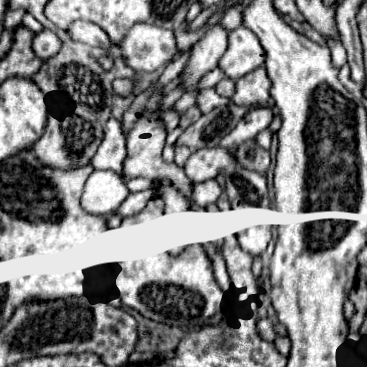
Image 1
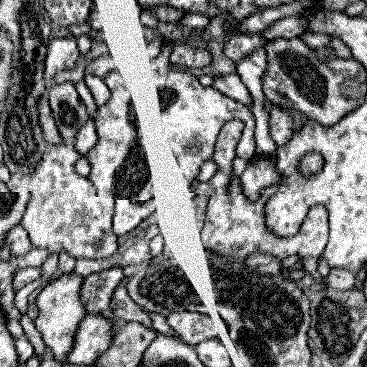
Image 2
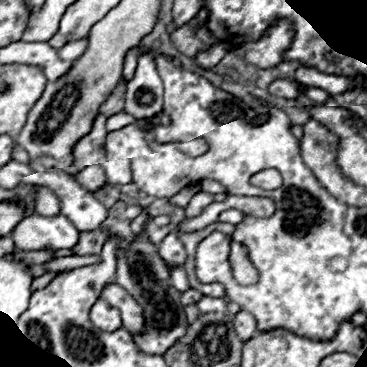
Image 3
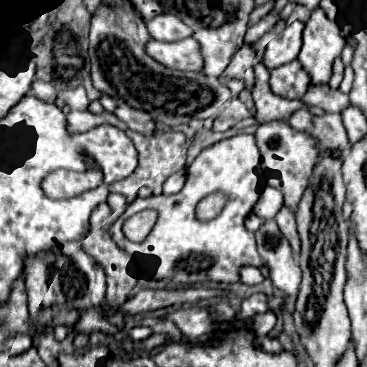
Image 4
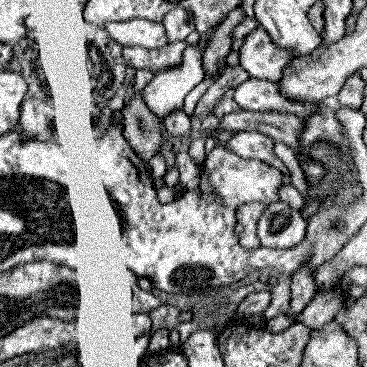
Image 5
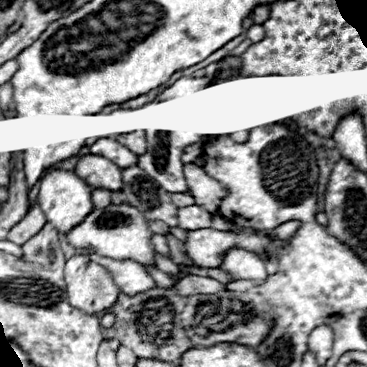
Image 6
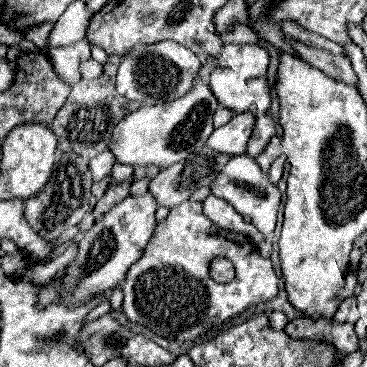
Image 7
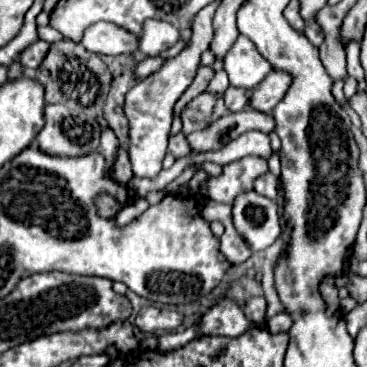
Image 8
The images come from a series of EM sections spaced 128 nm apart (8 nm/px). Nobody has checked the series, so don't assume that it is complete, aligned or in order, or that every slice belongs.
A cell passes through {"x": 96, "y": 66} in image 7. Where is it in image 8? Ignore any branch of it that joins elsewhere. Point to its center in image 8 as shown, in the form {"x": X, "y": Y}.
{"x": 32, "y": 58}

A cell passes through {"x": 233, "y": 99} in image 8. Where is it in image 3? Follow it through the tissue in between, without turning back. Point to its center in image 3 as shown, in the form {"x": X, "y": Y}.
{"x": 86, "y": 210}

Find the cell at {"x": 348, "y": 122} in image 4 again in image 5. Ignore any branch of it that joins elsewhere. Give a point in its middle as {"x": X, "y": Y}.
{"x": 351, "y": 95}

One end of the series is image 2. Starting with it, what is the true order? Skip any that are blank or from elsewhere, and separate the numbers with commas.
2, 4, 3, 5, 8, 1, 6, 7

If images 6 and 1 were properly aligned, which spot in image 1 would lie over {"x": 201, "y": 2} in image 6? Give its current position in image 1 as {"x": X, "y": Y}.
{"x": 322, "y": 287}

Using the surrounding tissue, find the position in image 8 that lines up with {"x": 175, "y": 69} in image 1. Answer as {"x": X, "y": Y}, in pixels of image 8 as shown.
{"x": 175, "y": 74}

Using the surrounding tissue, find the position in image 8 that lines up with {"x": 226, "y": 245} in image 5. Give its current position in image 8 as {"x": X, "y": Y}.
{"x": 210, "y": 246}

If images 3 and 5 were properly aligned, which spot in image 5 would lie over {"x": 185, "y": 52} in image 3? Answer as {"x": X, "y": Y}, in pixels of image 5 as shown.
{"x": 265, "y": 294}

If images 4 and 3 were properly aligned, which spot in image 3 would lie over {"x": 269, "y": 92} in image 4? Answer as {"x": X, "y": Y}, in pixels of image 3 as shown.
{"x": 79, "y": 204}

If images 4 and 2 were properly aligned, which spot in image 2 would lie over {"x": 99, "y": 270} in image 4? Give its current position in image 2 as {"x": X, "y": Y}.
{"x": 266, "y": 77}

